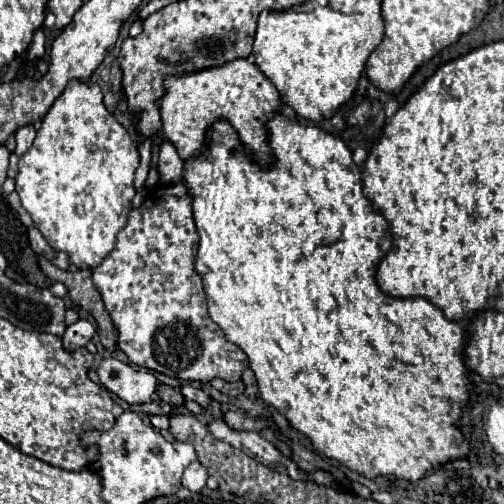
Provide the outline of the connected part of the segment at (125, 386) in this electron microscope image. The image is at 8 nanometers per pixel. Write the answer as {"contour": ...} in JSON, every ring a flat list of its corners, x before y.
{"contour":[[104,358,98,366,98,376,102,386,128,404,150,402,158,388,158,380,150,370,120,362,118,358]]}

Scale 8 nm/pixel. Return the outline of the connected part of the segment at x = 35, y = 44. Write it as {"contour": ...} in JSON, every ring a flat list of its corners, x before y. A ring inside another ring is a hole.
{"contour":[[38,28,34,32,34,40,28,50,28,60,38,60,42,56,44,56,44,32,42,32,42,28]]}

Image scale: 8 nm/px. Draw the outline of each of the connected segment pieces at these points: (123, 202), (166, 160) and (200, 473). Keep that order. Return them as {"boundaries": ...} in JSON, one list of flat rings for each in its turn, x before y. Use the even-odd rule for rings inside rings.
{"boundaries":[[[72,80,44,116,32,148,20,156,16,192,36,228,54,250,68,252,70,262,76,268,96,268,112,252,116,234,124,228,128,212,132,210,130,202,136,194,134,172,138,168,138,160,140,156,136,143,102,104,98,84]],[[164,142,160,146,160,160,158,160,158,172,162,184,176,184,182,180,184,174,184,160,178,156,176,148,170,142]],[[192,462,186,470,184,470,184,478,182,478,182,486,188,488,190,492,200,492,204,488,206,480,204,480,204,466,200,462]]]}

